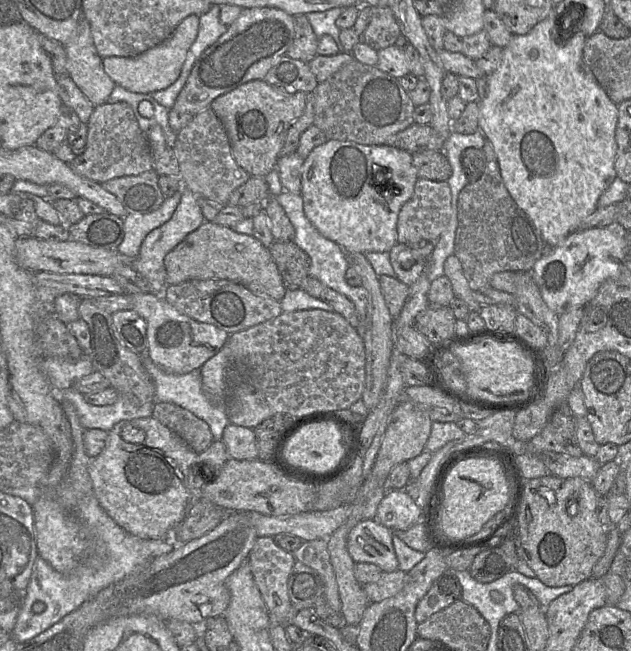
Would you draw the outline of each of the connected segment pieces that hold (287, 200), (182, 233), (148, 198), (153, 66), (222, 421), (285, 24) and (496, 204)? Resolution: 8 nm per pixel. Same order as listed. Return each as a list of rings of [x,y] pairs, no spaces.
[[[283,191],[281,194],[272,197],[281,204],[293,224],[295,229],[295,244],[303,249],[311,259],[309,276],[317,278],[329,288],[350,299],[356,308],[360,324],[364,324],[368,305],[368,291],[364,286],[354,287],[346,282],[345,274],[347,269],[350,267],[348,254],[337,243],[324,237],[311,223],[304,212],[304,204],[301,195]]]
[[[183,186],[181,193],[180,203],[170,220],[147,234],[141,244],[139,254],[132,263],[132,267],[150,283],[150,293],[157,295],[162,295],[167,286],[165,256],[182,242],[188,234],[198,229],[206,221],[199,204],[200,196]]]
[[[150,170],[136,176],[113,178],[101,186],[119,200],[128,214],[148,214],[158,209],[166,198],[158,178],[159,175]]]
[[[191,14],[184,18],[174,32],[159,45],[134,57],[110,56],[102,59],[106,74],[116,84],[135,93],[151,94],[170,86],[179,77],[187,53],[199,30],[199,17]]]
[[[140,355],[140,357],[144,368],[149,373],[155,384],[156,390],[154,403],[174,403],[189,410],[208,424],[213,434],[214,441],[221,440],[225,427],[230,423],[227,416],[227,406],[223,405],[222,398],[209,398],[205,393],[202,386],[200,369],[195,369],[186,374],[171,374],[155,365],[147,355]]]
[[[273,7],[243,8],[226,32],[195,61],[187,81],[169,111],[169,124],[178,133],[212,101],[238,86],[263,80],[272,66],[285,56],[294,38],[294,16]]]
[[[486,139],[482,148],[486,165],[481,178],[469,182],[458,197],[458,227],[454,254],[474,291],[490,287],[490,280],[499,272],[528,272],[542,256],[544,241],[531,218],[517,205],[505,187],[496,154]]]

